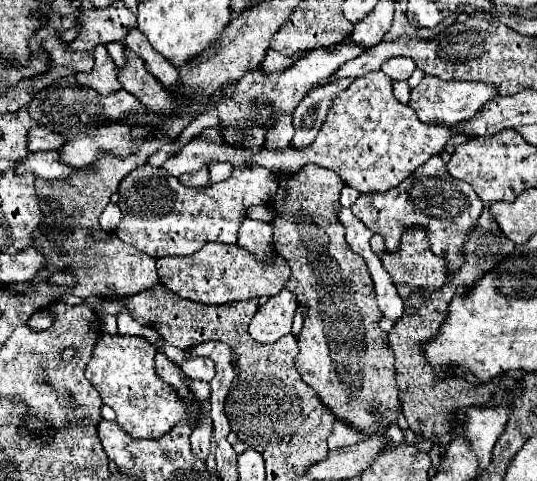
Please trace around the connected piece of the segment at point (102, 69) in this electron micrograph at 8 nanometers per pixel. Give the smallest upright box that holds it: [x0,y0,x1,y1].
[77,45,123,95]

